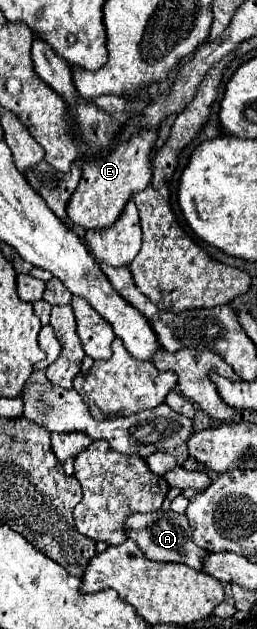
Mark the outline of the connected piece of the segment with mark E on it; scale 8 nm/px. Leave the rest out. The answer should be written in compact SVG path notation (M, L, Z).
M35 37L33 47L31 47L31 59L35 73L41 81L51 85L53 91L61 95L61 99L67 103L67 111L73 117L75 123L75 133L83 137L87 151L81 157L81 169L83 177L81 183L77 185L69 205L67 205L67 215L71 223L83 225L85 229L103 229L115 223L119 219L125 203L131 199L131 195L139 189L147 189L153 177L151 169L151 153L155 147L157 139L157 129L141 129L137 135L129 137L125 143L115 145L117 137L125 131L127 123L135 117L141 117L143 109L149 105L147 97L119 97L119 95L101 95L91 101L85 101L79 97L79 93L73 87L71 79L71 67L67 61L57 57L53 49Z

